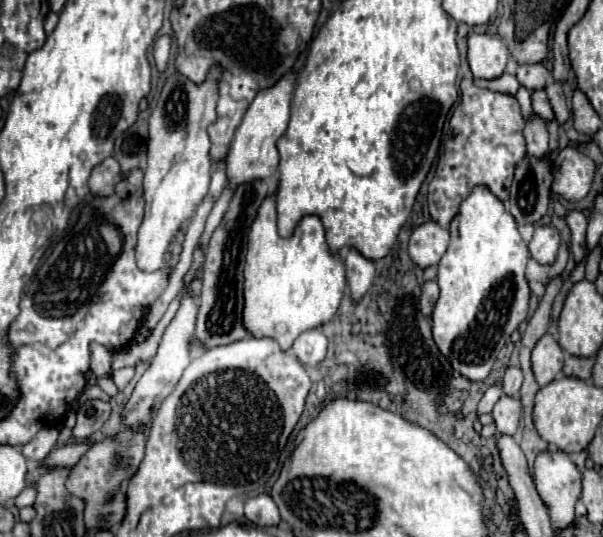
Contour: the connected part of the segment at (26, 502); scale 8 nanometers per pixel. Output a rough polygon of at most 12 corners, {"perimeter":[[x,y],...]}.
{"perimeter":[[36,486],[24,488],[16,498],[16,506],[32,506],[36,498]]}

